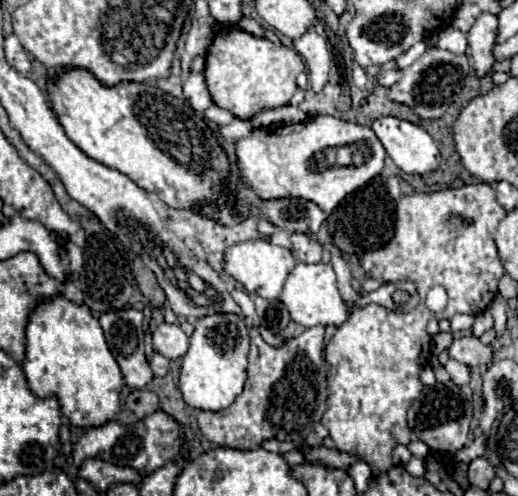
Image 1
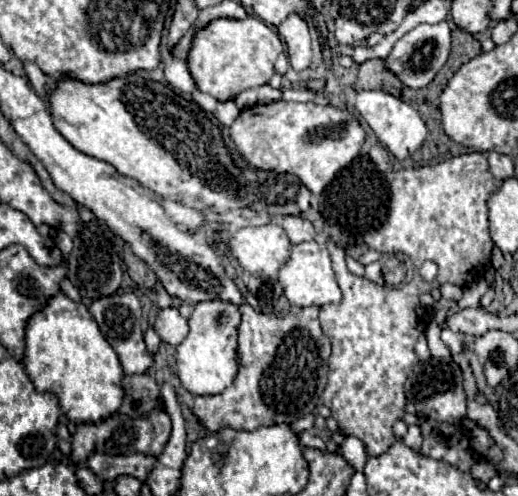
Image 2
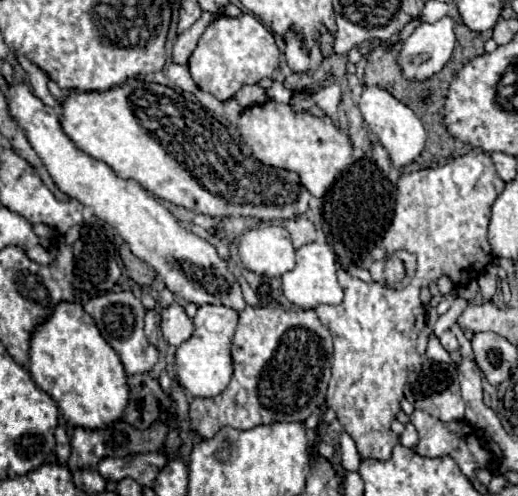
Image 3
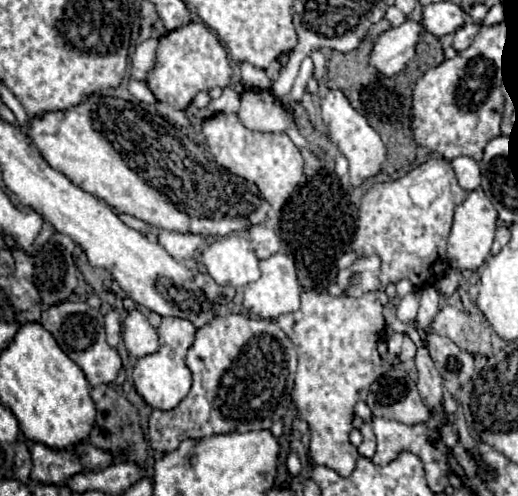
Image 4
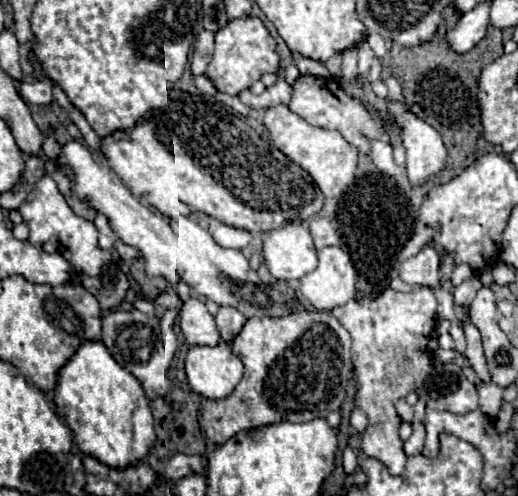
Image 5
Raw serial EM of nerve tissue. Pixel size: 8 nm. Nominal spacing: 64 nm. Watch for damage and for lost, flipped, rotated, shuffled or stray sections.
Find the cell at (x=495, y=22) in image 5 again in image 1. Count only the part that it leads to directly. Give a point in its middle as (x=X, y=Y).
(x=483, y=35)

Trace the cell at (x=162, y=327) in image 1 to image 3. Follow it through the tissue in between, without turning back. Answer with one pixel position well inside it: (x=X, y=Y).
(x=177, y=328)

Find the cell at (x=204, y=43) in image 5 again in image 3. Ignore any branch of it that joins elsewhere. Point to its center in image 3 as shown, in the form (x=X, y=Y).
(x=186, y=44)

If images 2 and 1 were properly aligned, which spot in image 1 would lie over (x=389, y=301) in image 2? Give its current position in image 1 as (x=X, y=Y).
(x=395, y=327)

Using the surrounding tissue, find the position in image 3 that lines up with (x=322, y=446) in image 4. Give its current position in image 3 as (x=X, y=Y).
(x=360, y=437)

